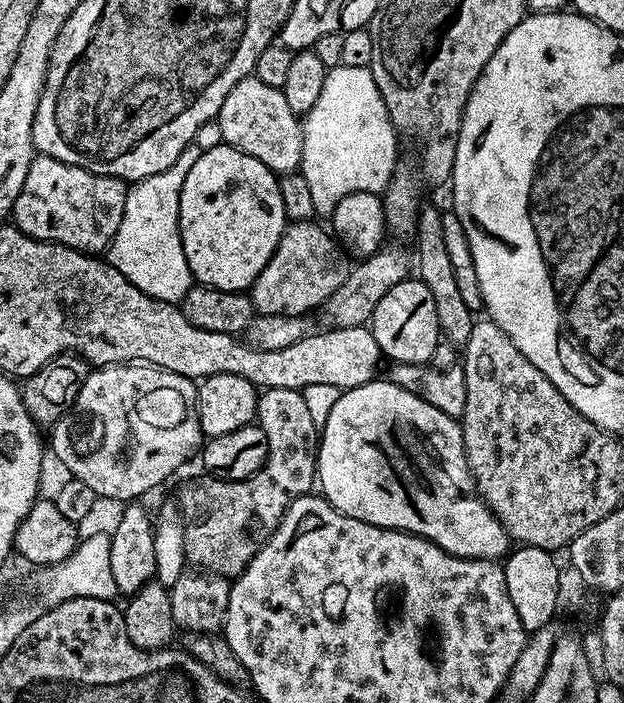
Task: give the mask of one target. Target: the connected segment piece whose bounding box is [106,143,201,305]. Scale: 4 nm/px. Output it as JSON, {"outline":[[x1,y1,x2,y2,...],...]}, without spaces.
{"outline":[[195,143,188,144,186,150,178,154,174,166,166,166,162,174,150,174,150,178,137,180,129,187,122,222,118,222,118,230,106,249,108,263,134,287,167,304,179,305,194,287,180,237,180,191,186,174,190,174,190,166,200,157,201,149,196,147]]}

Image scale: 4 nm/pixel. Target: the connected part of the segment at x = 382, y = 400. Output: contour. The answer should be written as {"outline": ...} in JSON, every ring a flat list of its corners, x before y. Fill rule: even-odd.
{"outline":[[377,378,357,388,341,391,338,402,334,402,334,410,330,410,330,418,326,418,326,422,318,432,316,479,319,491,331,508,346,514,350,518,358,518,358,522,370,522,370,526,393,528,399,532,412,532,416,536,434,542,452,556,461,556,471,560,495,561,507,557,510,551,508,531,500,525,498,518,484,505,483,498,476,491,476,483,472,481,472,472,468,469,468,463,466,462,463,427,453,417,442,414,442,410,438,410,438,406,430,406,430,402,423,400,411,387,408,388,403,388,400,384,391,384,390,381,383,380,383,378]]}

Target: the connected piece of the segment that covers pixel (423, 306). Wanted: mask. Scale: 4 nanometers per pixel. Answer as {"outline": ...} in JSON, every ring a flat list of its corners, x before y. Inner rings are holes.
{"outline":[[409,278,398,282,398,286,390,286,382,302,374,306,370,327,381,353,400,364,427,365,432,359,434,348,442,341,434,298,419,278]]}

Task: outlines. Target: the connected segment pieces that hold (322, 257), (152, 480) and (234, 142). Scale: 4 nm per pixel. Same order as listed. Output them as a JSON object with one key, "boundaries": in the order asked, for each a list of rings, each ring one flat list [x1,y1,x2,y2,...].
{"boundaries":[[[315,221,289,223,270,262,263,267,250,289,257,313,301,316,316,307,319,309,348,277,351,263,343,252,346,253,331,233,322,230]],[[143,362,97,367,81,379,78,398,74,398,64,417,51,425,51,455,53,452,64,463,69,477,86,482,97,496,139,501,144,498,140,496,170,479,192,455,192,459,197,455,202,433,196,417,196,389,197,385,185,376]],[[254,74,247,76,226,94,226,102,220,107,219,124,219,139,223,143,250,154,250,158,258,158,271,172,283,174,299,169,304,129,301,117,290,110,282,88,266,86]]]}

